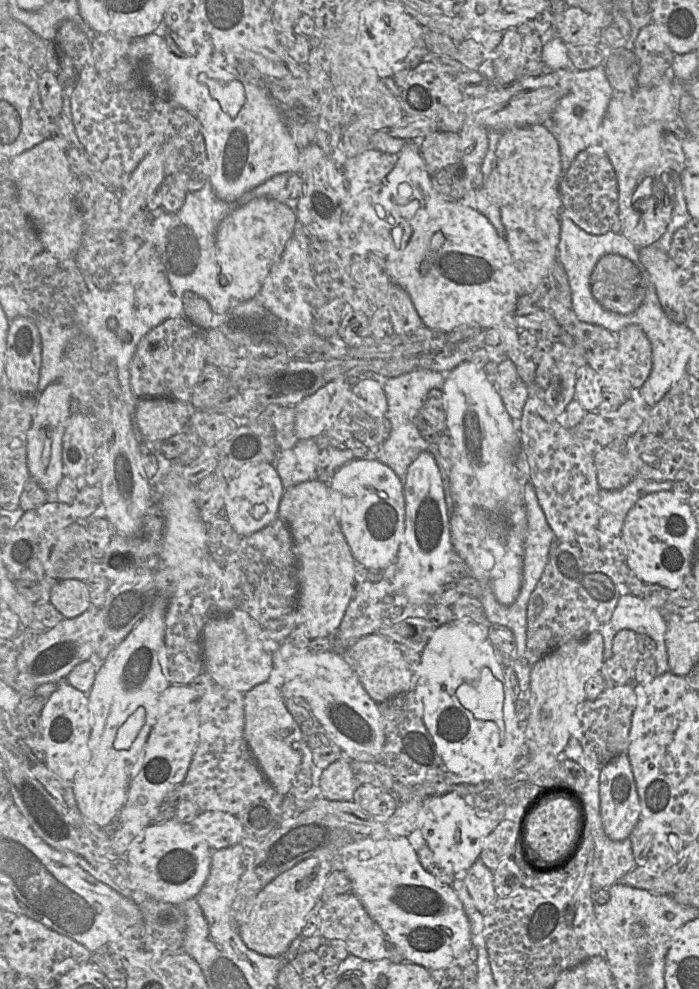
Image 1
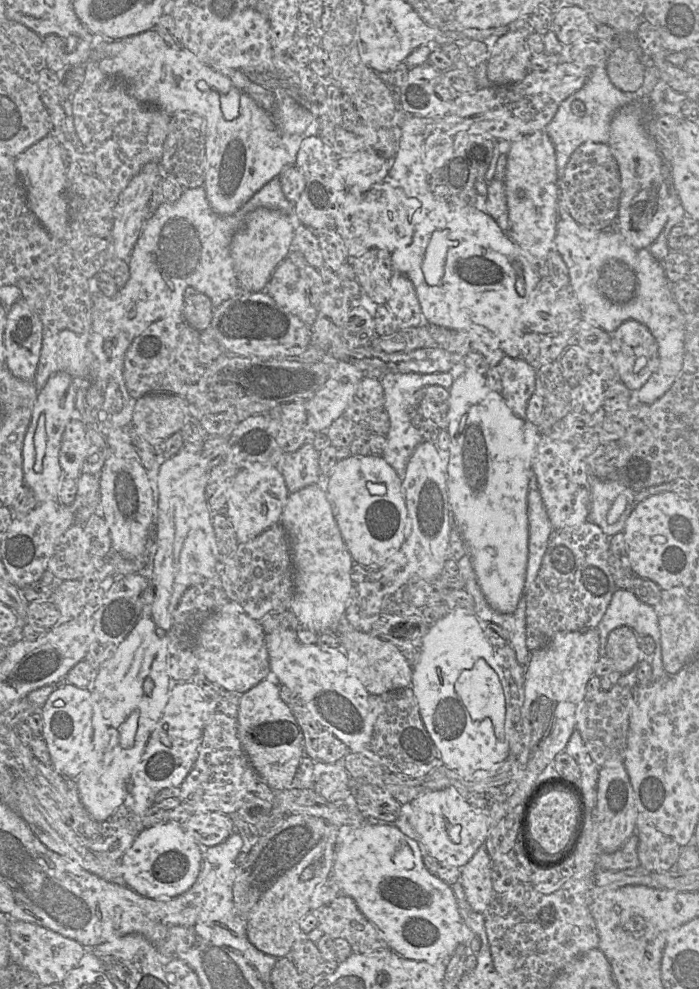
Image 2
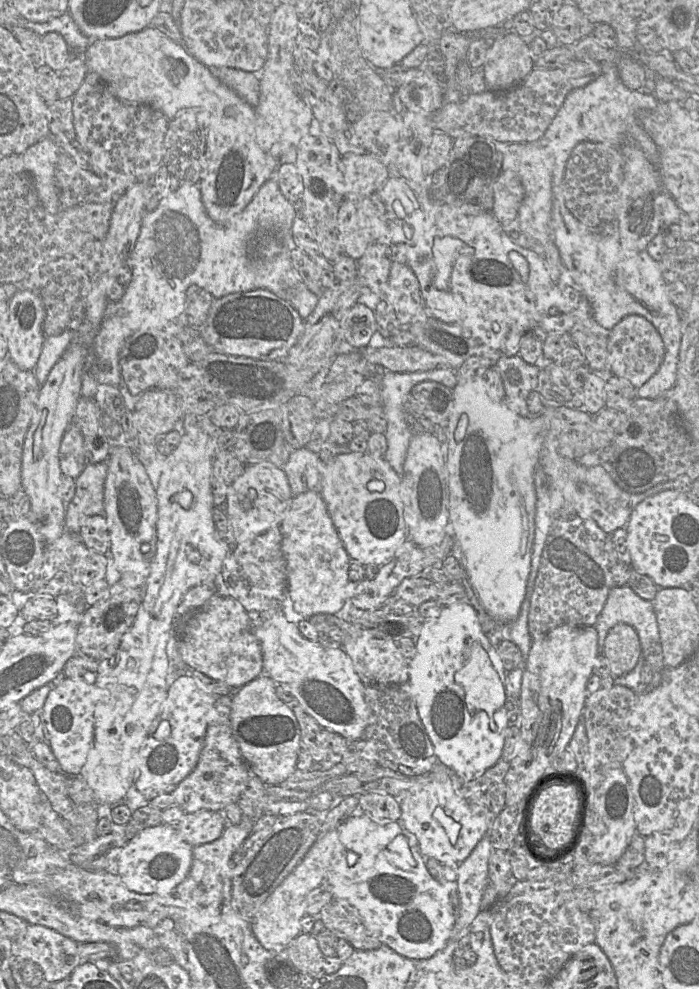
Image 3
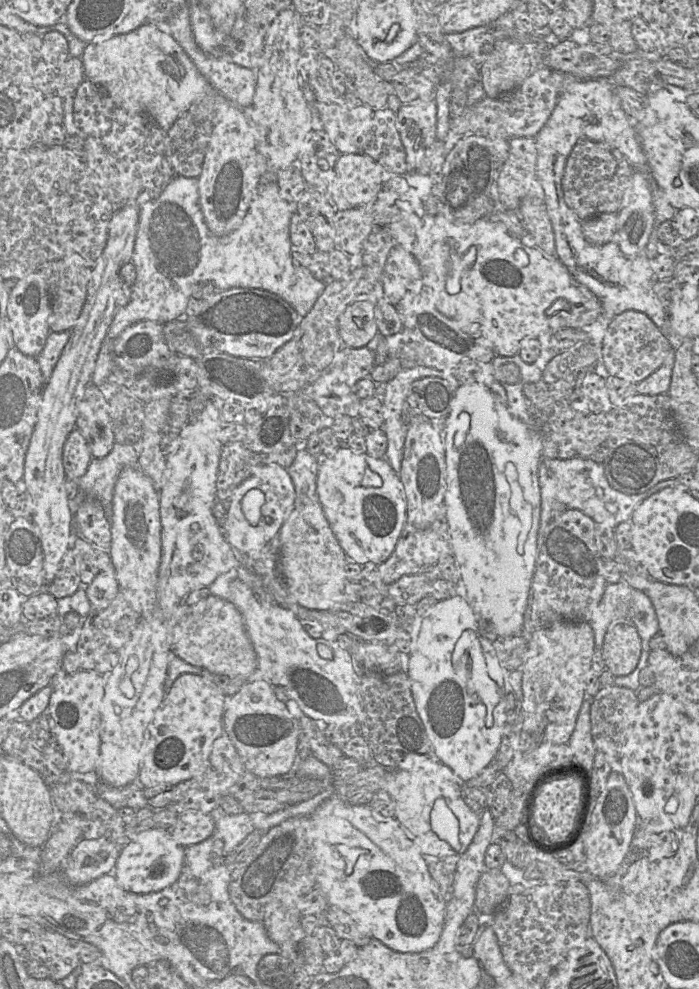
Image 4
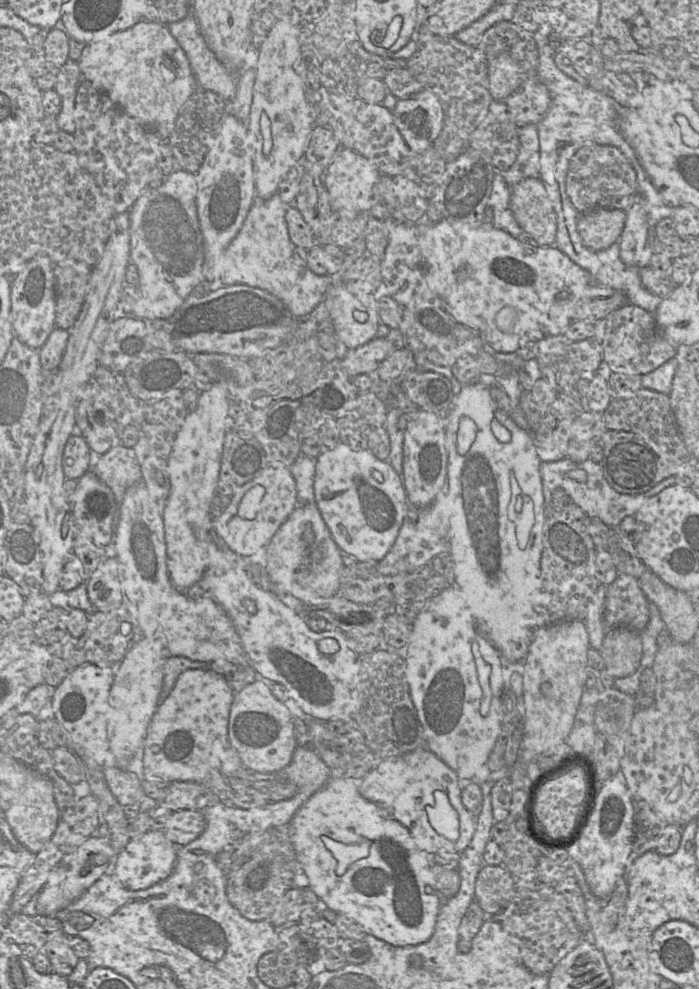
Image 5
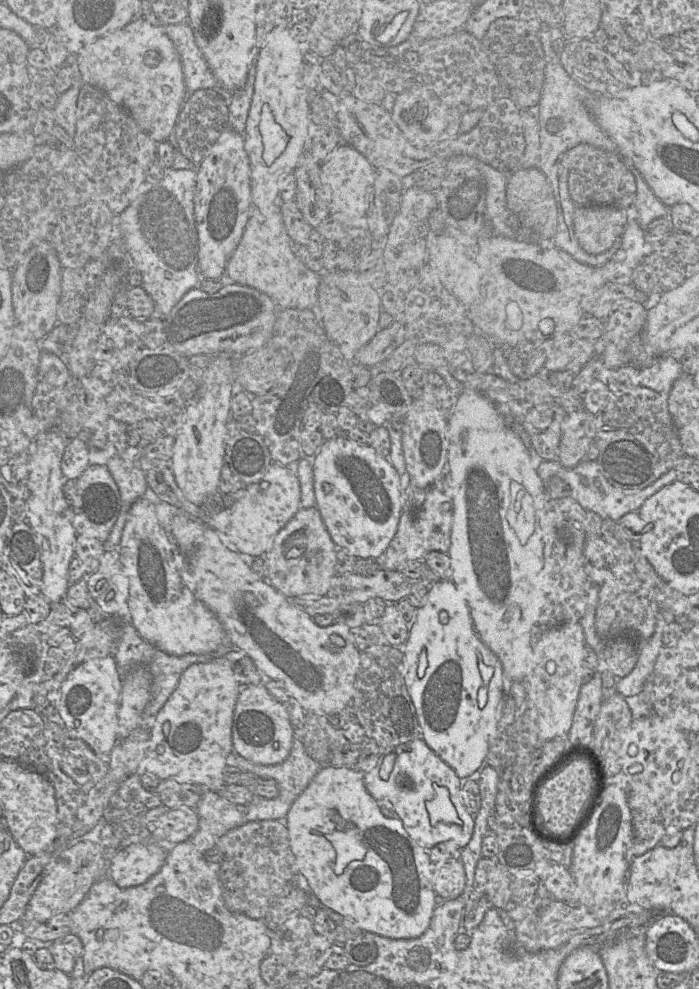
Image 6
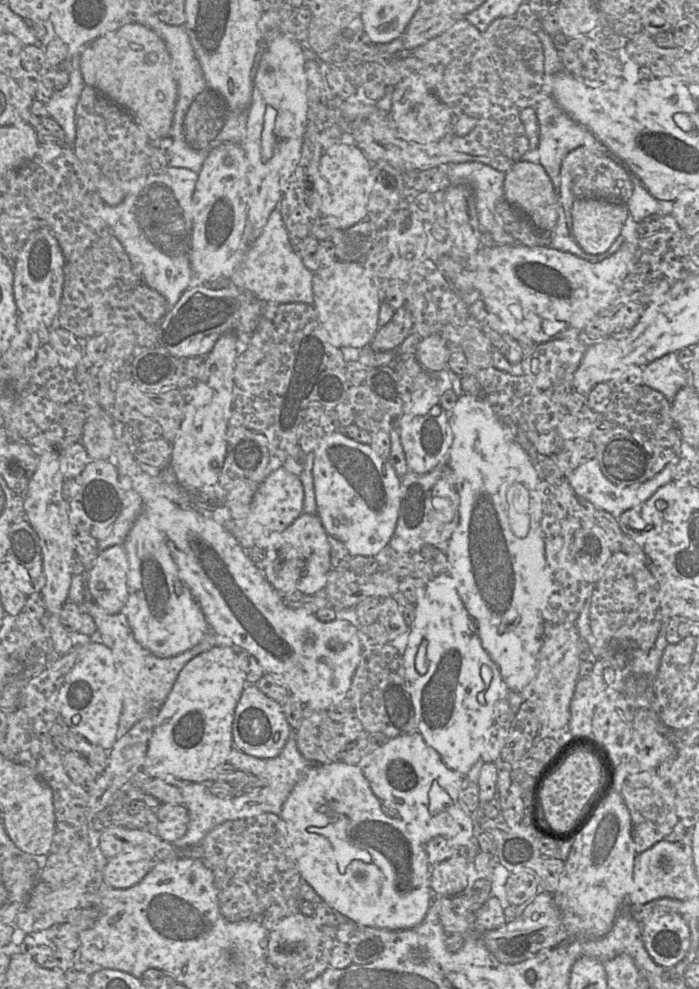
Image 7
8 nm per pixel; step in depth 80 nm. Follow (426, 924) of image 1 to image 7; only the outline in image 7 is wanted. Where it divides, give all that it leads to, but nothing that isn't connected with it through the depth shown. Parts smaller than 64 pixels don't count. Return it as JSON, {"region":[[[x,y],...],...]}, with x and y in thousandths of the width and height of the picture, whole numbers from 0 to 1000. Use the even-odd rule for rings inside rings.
{"region":[[[486,768],[462,774],[446,772],[435,786],[415,801],[399,825],[408,832],[412,854],[425,872],[432,890],[438,891],[478,921],[494,925],[512,936],[542,939],[578,940],[592,938],[604,933],[618,913],[617,876],[612,872],[608,856],[601,849],[592,848],[574,829],[568,826],[555,826],[548,822],[545,810],[532,801],[528,791],[512,774],[496,772]]]}

